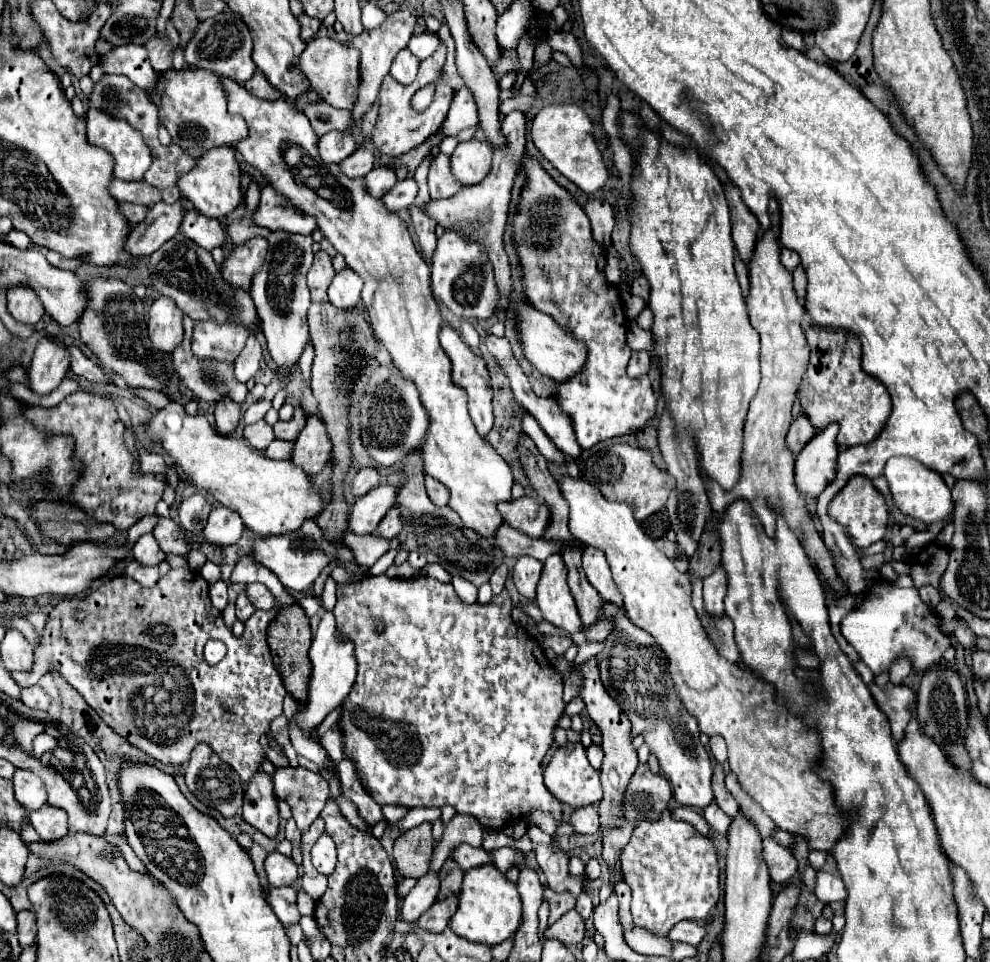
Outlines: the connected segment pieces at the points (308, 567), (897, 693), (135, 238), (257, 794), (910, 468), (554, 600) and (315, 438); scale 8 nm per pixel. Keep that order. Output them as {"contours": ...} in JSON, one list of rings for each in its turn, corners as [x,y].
{"contours":[[[[306,521],[298,531],[286,533],[286,535],[272,535],[268,539],[256,539],[252,543],[252,557],[266,569],[270,569],[278,581],[288,591],[306,591],[320,575],[320,571],[330,565],[332,561],[354,561],[354,555],[348,547],[336,547],[326,541],[322,531],[318,529],[316,521]]],[[[876,683],[868,685],[870,691],[874,693],[874,701],[880,707],[882,713],[886,713],[890,727],[892,727],[892,737],[900,741],[900,737],[904,737],[904,729],[910,721],[910,711],[908,705],[916,701],[916,695],[910,687],[902,685],[894,685],[888,683],[886,687],[878,687]]],[[[158,203],[148,207],[146,221],[132,227],[126,249],[134,257],[148,257],[166,241],[170,241],[182,225],[184,207],[180,203]]],[[[264,771],[254,775],[246,785],[246,797],[242,807],[242,817],[254,829],[264,833],[266,837],[276,837],[280,827],[278,815],[278,797],[272,789],[272,779]]],[[[892,457],[884,467],[884,477],[888,481],[896,509],[902,511],[904,515],[910,515],[912,519],[920,519],[926,525],[952,517],[954,509],[952,509],[950,489],[946,487],[942,475],[934,473],[920,461],[910,457]]],[[[550,555],[544,561],[542,577],[538,583],[536,605],[540,607],[544,619],[566,633],[578,633],[582,623],[570,587],[566,583],[566,563],[558,555]]],[[[308,417],[306,427],[294,441],[294,465],[302,467],[308,475],[320,473],[330,459],[332,443],[328,441],[326,427],[318,417]]]]}

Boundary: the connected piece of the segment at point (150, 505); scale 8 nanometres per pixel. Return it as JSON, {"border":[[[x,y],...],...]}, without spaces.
{"border":[[[74,391],[52,409],[28,407],[26,419],[52,433],[72,435],[76,439],[76,457],[84,463],[84,475],[72,489],[70,501],[80,505],[90,517],[110,521],[116,529],[126,531],[144,515],[152,515],[166,487],[166,473],[134,471],[134,457],[124,443],[124,423],[108,397]]]}

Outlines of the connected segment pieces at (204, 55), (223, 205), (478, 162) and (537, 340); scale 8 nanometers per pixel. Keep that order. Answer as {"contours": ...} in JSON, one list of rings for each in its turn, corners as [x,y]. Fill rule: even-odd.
{"contours":[[[[228,9],[212,19],[206,19],[198,27],[198,33],[194,35],[194,39],[186,47],[184,57],[186,57],[186,63],[190,63],[192,67],[200,67],[200,69],[212,71],[216,75],[230,77],[238,83],[246,83],[256,71],[256,65],[252,61],[250,31],[248,31],[246,23],[238,17],[238,13],[230,13]]],[[[218,147],[218,149],[210,149],[204,157],[200,157],[196,167],[180,177],[178,187],[182,191],[182,197],[190,199],[202,215],[214,217],[214,219],[224,219],[244,199],[242,185],[240,185],[240,173],[242,171],[240,171],[238,159],[236,159],[236,151],[232,147]]],[[[470,139],[460,143],[452,153],[452,173],[464,185],[480,183],[492,169],[492,145],[488,141]]],[[[514,301],[514,309],[518,313],[518,333],[522,339],[522,349],[528,361],[544,375],[556,379],[556,381],[566,381],[578,375],[582,367],[586,365],[586,351],[588,347],[570,331],[560,327],[550,315],[534,309],[532,305],[526,305],[522,301]]]]}

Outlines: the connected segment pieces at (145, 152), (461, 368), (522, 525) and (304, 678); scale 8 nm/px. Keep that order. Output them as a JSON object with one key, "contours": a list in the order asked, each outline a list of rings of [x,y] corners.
{"contours":[[[[88,109],[86,113],[86,133],[88,133],[88,141],[90,145],[102,147],[106,151],[110,151],[114,155],[114,177],[122,179],[122,181],[140,181],[144,177],[144,173],[148,171],[148,167],[152,165],[152,153],[150,147],[146,145],[146,141],[142,139],[142,133],[136,131],[132,125],[128,125],[128,121],[108,115],[104,111],[98,109]]],[[[446,321],[442,323],[442,329],[440,329],[440,343],[452,361],[452,381],[458,387],[466,389],[466,393],[468,393],[468,411],[476,425],[476,431],[482,437],[486,437],[486,433],[492,429],[492,421],[494,421],[494,417],[492,417],[492,387],[490,387],[490,375],[486,369],[486,361],[482,357],[478,357],[476,353],[472,353],[472,349],[462,341],[458,331]]],[[[522,497],[512,503],[498,505],[498,511],[502,513],[504,521],[514,527],[522,529],[530,537],[542,537],[546,527],[550,525],[550,507],[544,501]]],[[[298,605],[280,609],[278,617],[272,621],[272,625],[268,629],[268,645],[270,645],[272,657],[274,657],[276,671],[280,673],[286,691],[298,703],[306,703],[306,693],[308,693],[308,681],[310,681],[310,657],[308,657],[310,639],[312,637],[310,637],[308,617],[304,615],[304,611]]]]}

